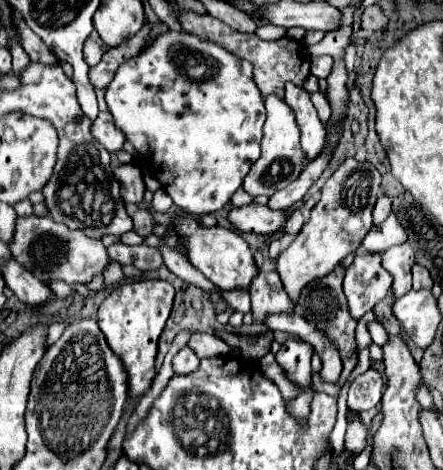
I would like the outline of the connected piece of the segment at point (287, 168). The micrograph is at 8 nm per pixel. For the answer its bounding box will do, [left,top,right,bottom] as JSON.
[244,97,304,197]

